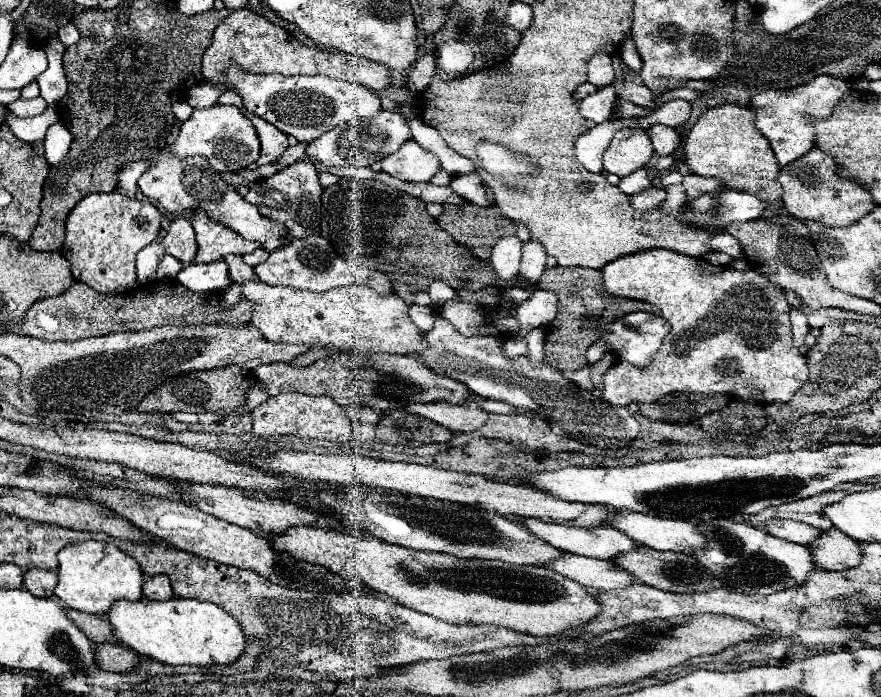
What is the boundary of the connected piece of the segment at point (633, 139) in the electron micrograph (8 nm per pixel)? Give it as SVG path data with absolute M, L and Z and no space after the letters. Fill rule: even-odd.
M623 128L615 134L603 156L603 166L607 172L617 176L629 176L631 172L649 164L653 156L653 144L645 130Z

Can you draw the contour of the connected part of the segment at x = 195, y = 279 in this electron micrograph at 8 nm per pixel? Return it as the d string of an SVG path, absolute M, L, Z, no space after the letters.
M223 260L206 263L190 263L176 277L176 281L191 288L193 292L223 290L231 284L227 274L227 264Z

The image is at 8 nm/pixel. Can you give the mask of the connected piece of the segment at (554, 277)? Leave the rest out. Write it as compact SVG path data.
M547 268L537 284L541 290L551 290L557 294L557 316L545 326L545 360L557 368L583 368L587 366L587 348L599 340L605 328L623 314L647 310L651 314L661 314L657 306L641 300L629 300L611 296L601 286L601 272L589 268Z

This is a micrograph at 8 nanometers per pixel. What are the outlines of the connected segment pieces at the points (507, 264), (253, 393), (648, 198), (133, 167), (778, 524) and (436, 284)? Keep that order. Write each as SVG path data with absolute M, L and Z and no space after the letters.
M517 236L501 238L491 248L491 268L495 270L497 278L511 280L519 274L519 260L521 260L521 240Z
M255 384L255 386L249 390L249 394L247 394L247 412L251 412L255 406L263 404L267 398L269 398L269 396L267 396L267 392L263 390L263 386L261 386L261 384Z
M649 168L647 174L651 176L651 188L647 188L647 190L631 196L631 206L635 206L635 210L641 212L641 214L651 212L651 210L657 210L657 208L661 206L661 202L665 200L665 190L663 190L663 186L659 186L659 184L655 182L657 170Z
M139 161L132 162L119 174L119 188L123 188L123 190L127 190L127 196L135 196L135 190L137 190L137 180L139 180L139 176L150 167L152 161Z
M771 520L765 530L777 538L783 538L783 540L789 540L789 542L795 542L795 544L805 544L809 546L813 540L817 540L817 536L823 534L823 530L819 528L813 528L809 524L803 524L803 522L795 522L795 520Z
M433 280L429 286L429 296L431 296L431 306L439 308L441 304L445 304L445 300L451 300L451 296L455 296L455 290L443 280Z

